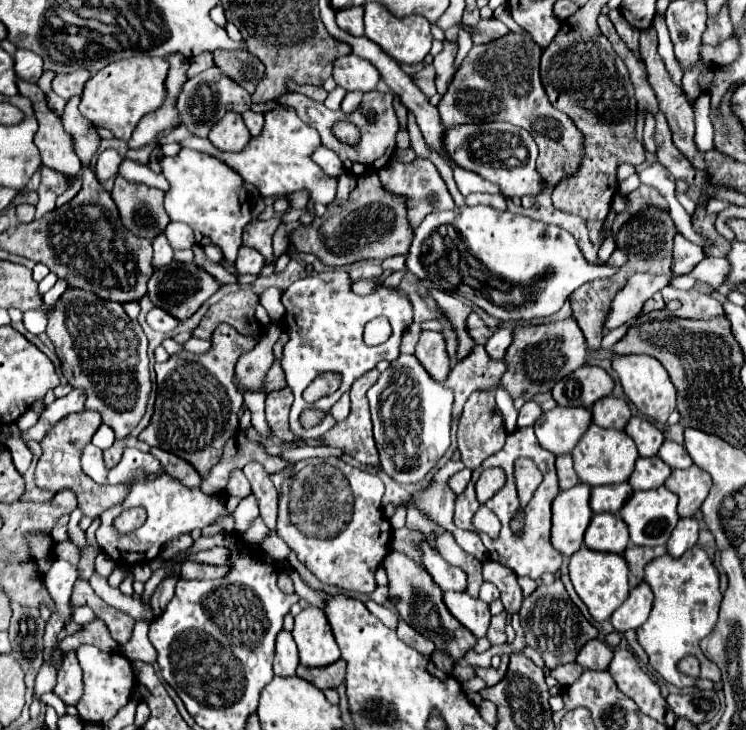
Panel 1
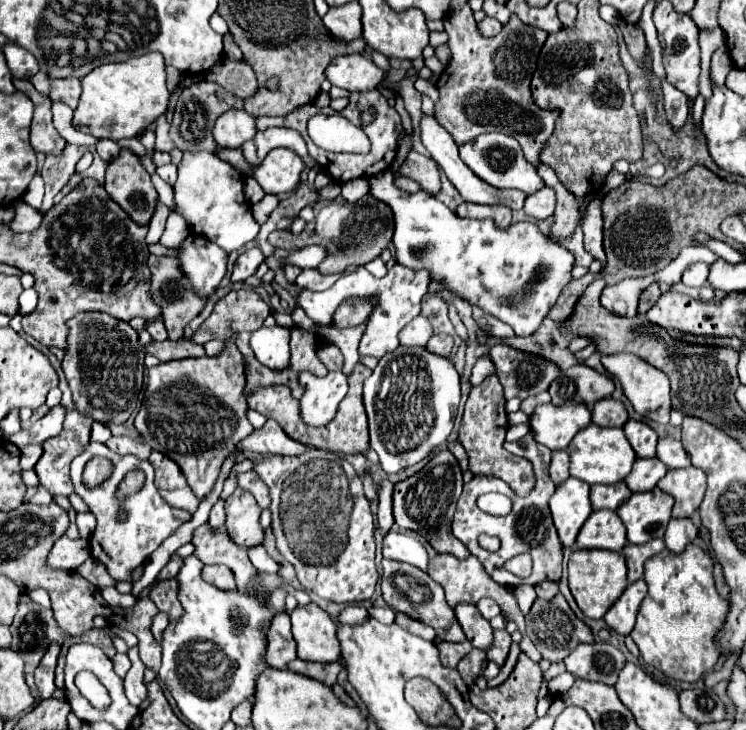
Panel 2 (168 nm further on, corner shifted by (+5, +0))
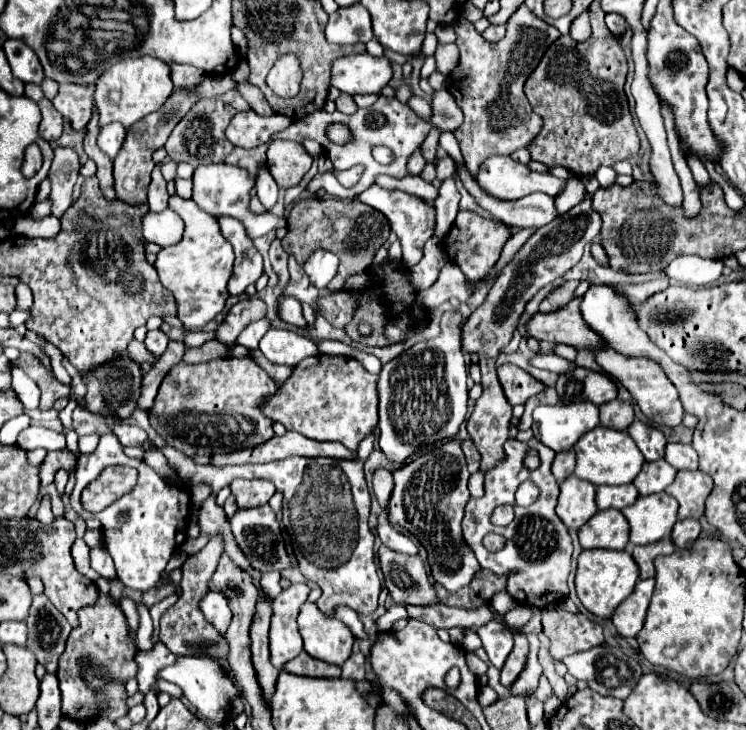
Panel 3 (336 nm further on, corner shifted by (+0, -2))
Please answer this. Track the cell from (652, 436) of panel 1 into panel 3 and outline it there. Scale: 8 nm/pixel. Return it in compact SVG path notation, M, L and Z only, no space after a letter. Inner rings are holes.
M635 420L629 428L627 428L629 436L635 440L637 448L641 450L641 454L645 456L647 462L651 460L661 460L663 454L665 454L665 436L661 430L657 430L655 426L651 424L645 424L645 422L639 422Z

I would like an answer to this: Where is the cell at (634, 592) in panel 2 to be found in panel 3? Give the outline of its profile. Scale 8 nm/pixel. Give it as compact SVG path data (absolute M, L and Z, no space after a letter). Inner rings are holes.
M653 578L651 580L639 580L633 594L627 600L623 600L617 606L617 610L613 612L611 620L623 638L637 636L637 632L641 630L641 626L645 622L645 612L647 612L651 594L653 594L653 586L655 586Z

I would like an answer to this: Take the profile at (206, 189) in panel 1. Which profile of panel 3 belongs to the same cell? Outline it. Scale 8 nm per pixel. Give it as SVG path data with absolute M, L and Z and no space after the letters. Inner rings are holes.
M205 164L205 166L199 166L193 174L193 200L195 204L211 214L213 218L219 218L219 216L231 216L235 220L239 220L245 230L247 230L247 236L251 240L255 238L261 238L263 234L267 234L269 230L277 230L285 227L287 221L284 217L278 217L270 212L263 214L253 214L249 210L249 200L251 200L251 188L255 186L255 178L239 168L239 166L231 166L231 164Z

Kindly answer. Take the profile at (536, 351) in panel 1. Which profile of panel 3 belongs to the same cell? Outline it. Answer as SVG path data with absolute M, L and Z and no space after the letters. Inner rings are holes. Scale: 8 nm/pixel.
M501 364L497 368L499 374L499 382L505 390L505 396L509 400L509 404L525 404L531 396L543 392L547 386L539 380L535 380L531 374L527 374L525 370L521 370L515 364Z

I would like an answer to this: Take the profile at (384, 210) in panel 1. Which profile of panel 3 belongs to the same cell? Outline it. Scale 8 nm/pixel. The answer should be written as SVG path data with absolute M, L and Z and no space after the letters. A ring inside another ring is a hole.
M305 198L295 202L289 218L287 218L287 236L281 240L283 250L287 254L293 254L299 264L317 248L325 248L331 250L333 254L339 256L341 264L339 270L335 274L335 278L329 282L327 290L337 292L341 290L345 278L349 274L367 270L373 262L375 252L387 242L391 228L387 218L383 218L383 214L379 214L379 210L371 210L371 206L353 200L353 202L343 202L343 200L317 200L317 198Z

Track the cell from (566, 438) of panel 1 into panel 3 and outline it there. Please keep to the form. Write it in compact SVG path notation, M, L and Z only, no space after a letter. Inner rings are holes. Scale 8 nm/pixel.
M591 402L537 406L533 410L535 438L555 452L571 450L595 426L599 426L599 408Z

